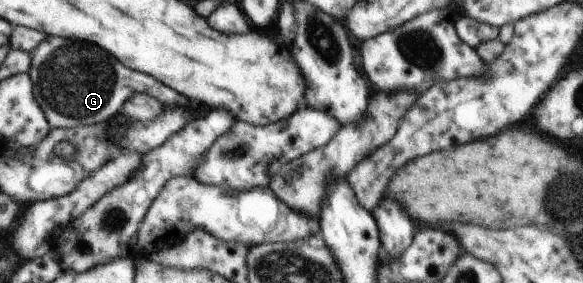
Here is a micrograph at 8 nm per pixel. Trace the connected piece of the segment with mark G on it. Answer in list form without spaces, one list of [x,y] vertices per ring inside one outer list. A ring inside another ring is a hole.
[[[58,36],[46,38],[35,48],[28,74],[33,80],[34,96],[37,97],[52,129],[74,128],[108,121],[120,113],[126,102],[138,92],[150,94],[165,107],[174,104],[190,106],[188,98],[148,74],[128,70],[100,46]]]

